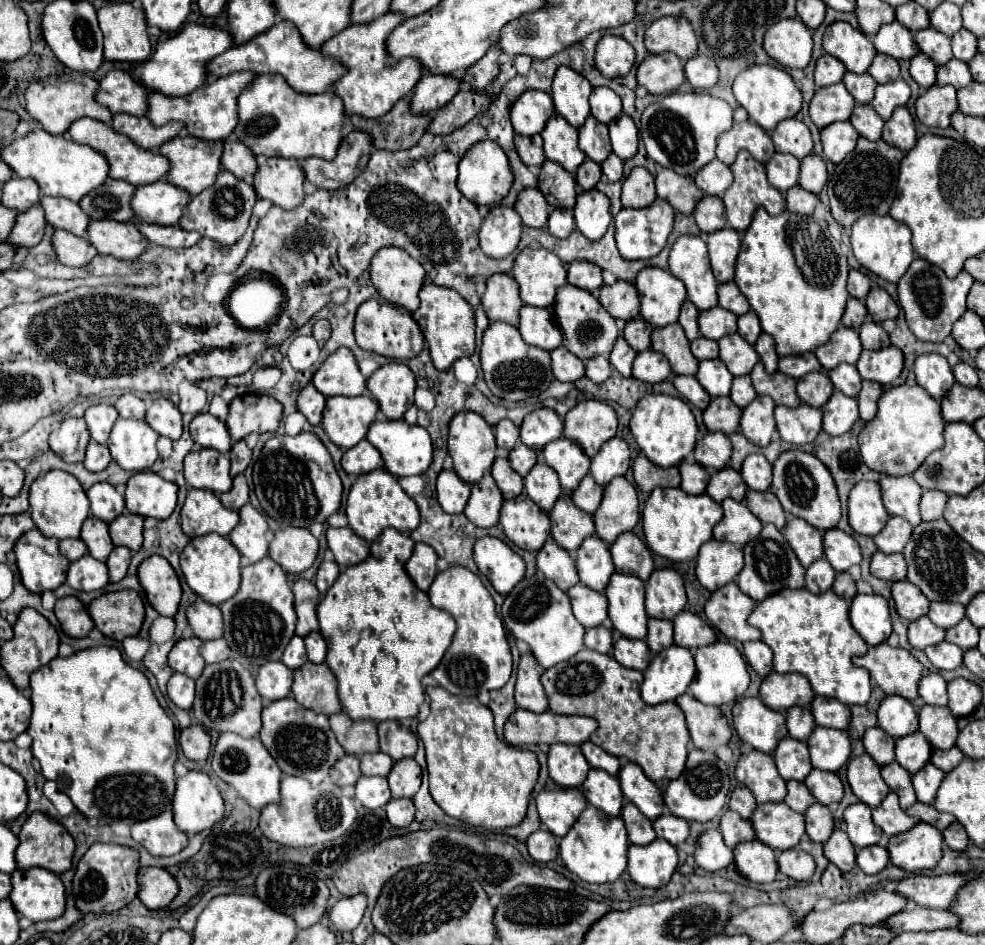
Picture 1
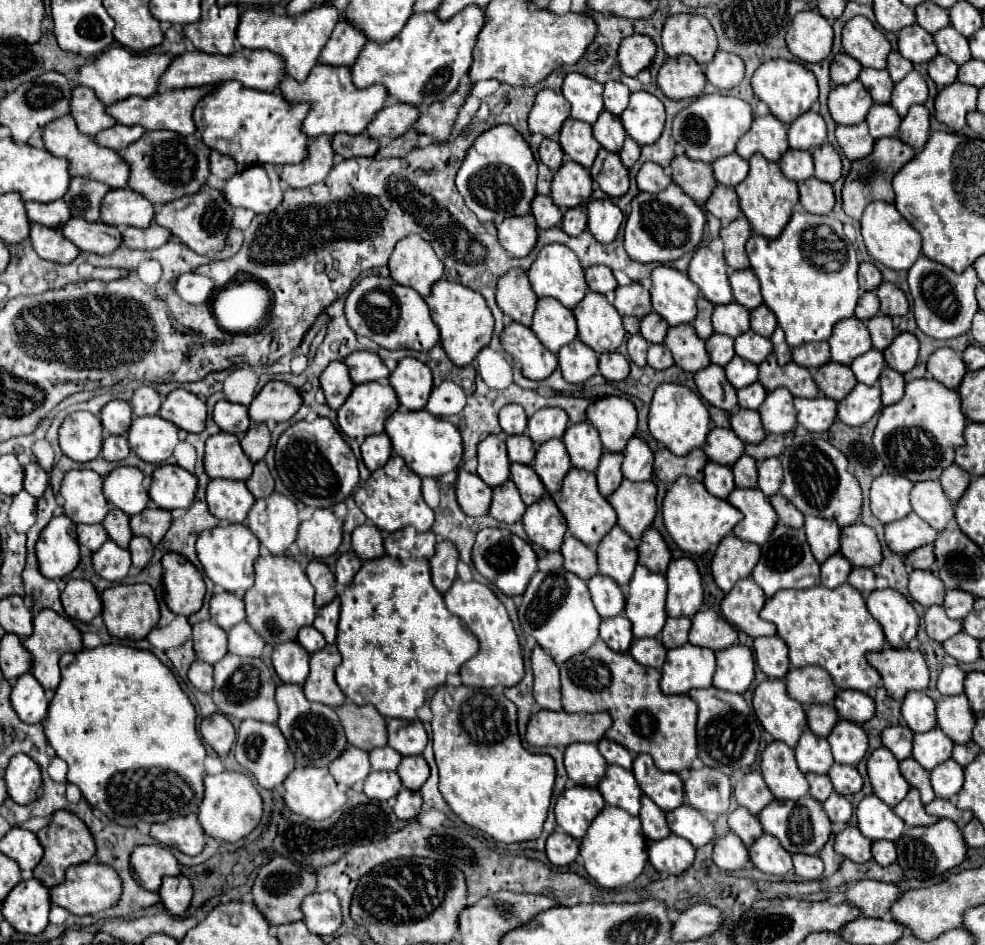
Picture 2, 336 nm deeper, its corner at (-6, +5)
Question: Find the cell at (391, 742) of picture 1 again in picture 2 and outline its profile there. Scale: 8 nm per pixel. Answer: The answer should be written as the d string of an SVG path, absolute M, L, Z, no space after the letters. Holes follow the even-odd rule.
M389 719L389 747L393 747L401 755L421 755L427 745L427 733L419 719Z

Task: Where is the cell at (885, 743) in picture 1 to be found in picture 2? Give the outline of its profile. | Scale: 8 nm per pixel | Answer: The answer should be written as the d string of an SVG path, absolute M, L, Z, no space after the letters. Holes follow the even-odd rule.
M895 725L895 727L887 727L883 731L883 745L887 749L891 749L891 753L903 761L911 755L913 751L913 731L905 725Z

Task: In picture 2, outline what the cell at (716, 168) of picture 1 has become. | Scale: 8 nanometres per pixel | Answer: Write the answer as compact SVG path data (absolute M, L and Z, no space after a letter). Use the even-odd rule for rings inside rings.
M731 153L727 157L721 157L713 163L713 171L715 171L715 179L721 185L727 187L737 187L749 173L749 163L739 157L737 153Z

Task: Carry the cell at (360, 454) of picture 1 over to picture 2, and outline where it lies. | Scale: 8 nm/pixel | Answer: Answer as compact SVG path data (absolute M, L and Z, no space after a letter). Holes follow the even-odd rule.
M385 433L365 437L361 443L361 455L363 455L363 461L369 471L383 467L383 463L387 463L387 459L391 457L391 453L393 453L391 439Z

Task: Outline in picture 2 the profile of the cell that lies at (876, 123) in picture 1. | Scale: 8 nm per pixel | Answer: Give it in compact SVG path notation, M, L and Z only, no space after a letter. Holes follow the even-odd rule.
M873 105L867 115L867 125L873 139L893 137L899 129L899 123L901 123L901 117L899 113L895 113L891 105Z

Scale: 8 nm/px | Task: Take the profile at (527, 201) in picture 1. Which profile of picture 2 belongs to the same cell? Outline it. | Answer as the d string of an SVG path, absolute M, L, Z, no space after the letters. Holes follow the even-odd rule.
M537 195L531 203L531 209L533 209L533 215L537 219L539 229L555 227L563 217L561 209L553 203L553 199L549 195Z

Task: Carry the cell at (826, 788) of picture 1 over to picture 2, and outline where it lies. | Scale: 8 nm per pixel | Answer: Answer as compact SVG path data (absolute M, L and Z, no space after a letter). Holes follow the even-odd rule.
M835 763L829 769L829 777L833 781L835 791L841 793L841 795L845 795L845 797L855 795L863 787L863 779L861 779L859 771L853 765L837 765Z

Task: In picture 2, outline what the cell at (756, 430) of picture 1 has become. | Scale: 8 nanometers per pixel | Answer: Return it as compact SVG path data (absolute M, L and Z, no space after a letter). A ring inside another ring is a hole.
M779 387L767 395L763 407L759 407L759 415L767 433L787 433L797 425L793 395L785 387Z

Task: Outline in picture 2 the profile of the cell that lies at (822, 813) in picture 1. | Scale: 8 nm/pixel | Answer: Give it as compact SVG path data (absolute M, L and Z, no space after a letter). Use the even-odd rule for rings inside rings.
M831 793L829 799L823 803L831 823L849 823L851 819L851 813L853 813L853 807L851 807L851 801L839 793Z

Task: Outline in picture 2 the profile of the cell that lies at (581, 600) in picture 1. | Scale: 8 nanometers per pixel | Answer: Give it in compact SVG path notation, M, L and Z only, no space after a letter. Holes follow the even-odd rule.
M595 575L593 579L587 581L587 587L591 591L593 605L601 617L615 617L623 613L625 597L621 587L613 579L605 575Z

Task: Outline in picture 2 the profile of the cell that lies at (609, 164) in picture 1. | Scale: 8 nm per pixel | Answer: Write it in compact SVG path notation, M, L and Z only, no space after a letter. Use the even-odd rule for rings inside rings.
M627 137L625 139L625 145L623 145L623 149L621 149L621 161L623 161L623 165L625 167L631 167L637 159L639 159L639 143L635 143L631 137Z

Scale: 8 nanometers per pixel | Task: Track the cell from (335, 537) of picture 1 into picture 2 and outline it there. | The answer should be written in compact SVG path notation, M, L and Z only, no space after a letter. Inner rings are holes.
M361 525L353 531L353 551L361 561L377 559L385 555L381 531L375 525Z

